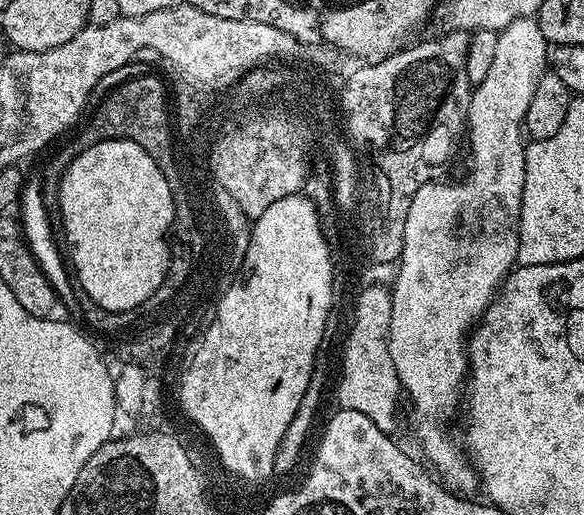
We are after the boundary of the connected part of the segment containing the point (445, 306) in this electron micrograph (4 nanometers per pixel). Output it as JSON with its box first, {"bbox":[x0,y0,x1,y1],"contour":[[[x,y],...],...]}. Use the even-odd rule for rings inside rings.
{"bbox":[389,16,551,494],"contour":[[[520,16],[519,19],[511,22],[509,26],[506,28],[502,28],[500,32],[497,33],[498,41],[496,43],[495,49],[495,58],[492,59],[492,65],[490,69],[488,69],[487,76],[483,81],[479,82],[473,89],[470,91],[469,94],[469,109],[467,110],[467,118],[465,119],[467,125],[467,140],[469,136],[469,173],[466,174],[462,180],[457,180],[454,184],[436,184],[436,182],[430,182],[427,184],[421,184],[419,186],[419,190],[415,190],[414,198],[411,199],[411,208],[407,213],[407,222],[406,226],[404,227],[403,231],[403,246],[401,257],[399,259],[399,266],[401,269],[397,272],[397,281],[394,284],[391,284],[391,293],[393,301],[391,302],[391,324],[390,324],[390,332],[389,332],[389,346],[390,346],[390,354],[391,360],[395,366],[395,374],[398,376],[398,382],[400,387],[403,389],[404,395],[409,395],[411,399],[413,399],[413,424],[417,427],[417,440],[421,443],[421,448],[425,451],[425,456],[429,459],[428,467],[432,469],[434,473],[439,477],[440,483],[444,484],[446,488],[449,489],[450,492],[454,494],[473,494],[473,491],[476,493],[479,488],[479,481],[477,478],[477,470],[473,467],[466,449],[462,447],[460,443],[457,444],[453,441],[453,436],[449,433],[449,419],[452,418],[453,415],[458,415],[459,412],[459,405],[462,403],[463,400],[463,385],[466,383],[467,380],[467,373],[469,370],[469,357],[467,355],[467,337],[470,332],[473,331],[476,323],[478,320],[481,319],[481,315],[489,309],[489,305],[493,303],[499,289],[504,285],[506,276],[509,275],[510,272],[513,271],[515,265],[517,264],[517,223],[519,222],[519,214],[521,213],[521,202],[523,200],[523,178],[525,177],[525,146],[526,141],[523,139],[523,129],[525,126],[525,115],[527,114],[527,106],[531,103],[531,98],[535,94],[535,89],[539,86],[539,78],[543,78],[543,74],[547,71],[551,64],[551,45],[549,41],[543,38],[543,30],[539,30],[539,26],[537,25],[536,19],[527,17],[527,16]]]}

